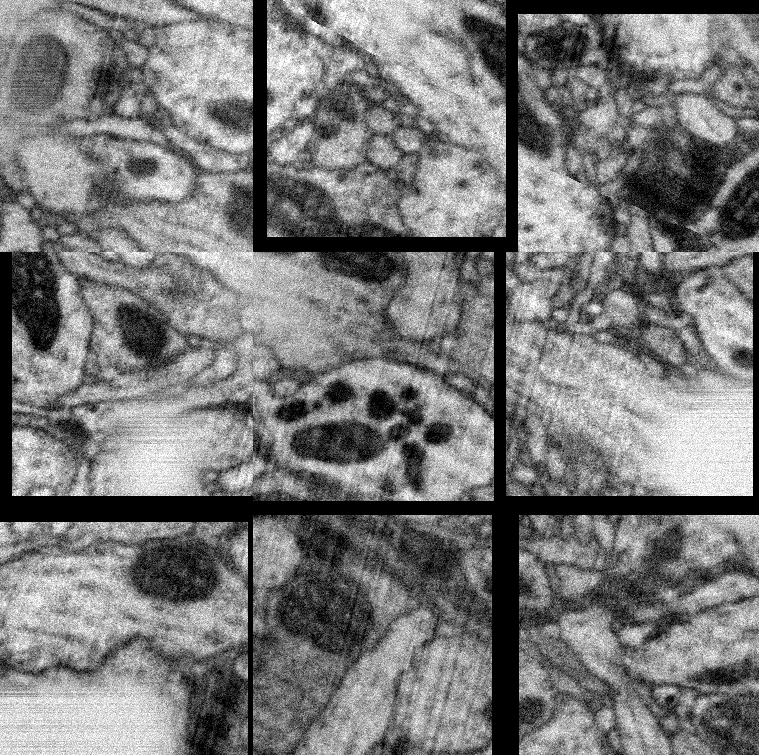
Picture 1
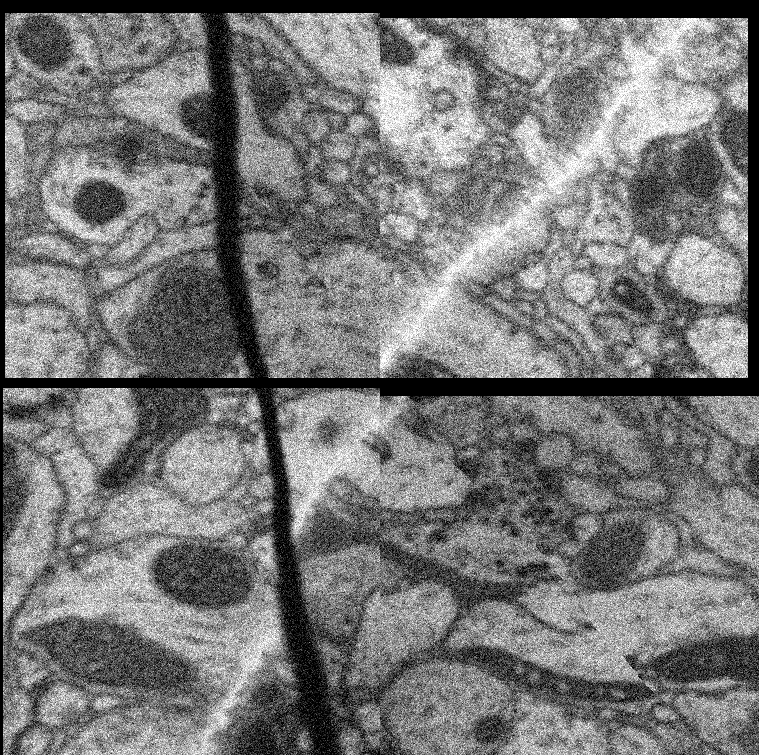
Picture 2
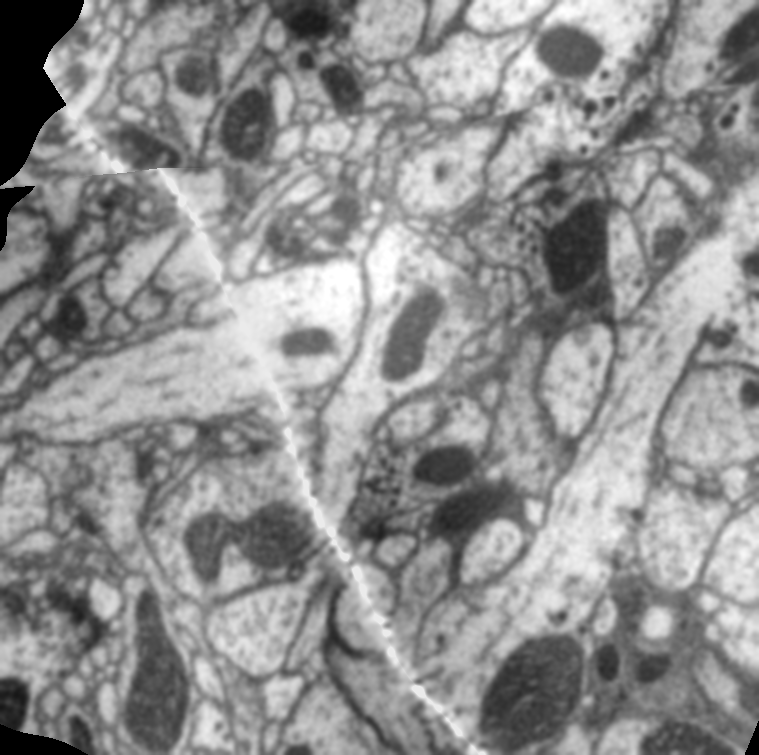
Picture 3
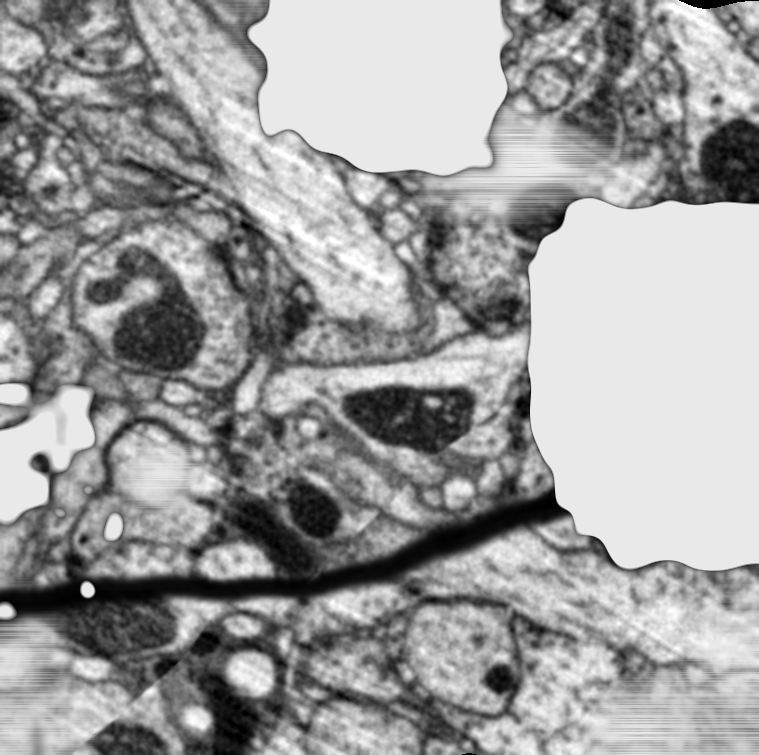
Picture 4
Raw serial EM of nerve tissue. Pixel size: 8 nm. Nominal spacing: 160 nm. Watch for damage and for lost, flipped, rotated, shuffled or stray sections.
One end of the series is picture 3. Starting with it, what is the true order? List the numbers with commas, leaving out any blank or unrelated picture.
3, 4, 2, 1

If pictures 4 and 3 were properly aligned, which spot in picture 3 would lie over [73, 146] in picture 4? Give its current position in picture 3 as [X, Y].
[60, 559]

